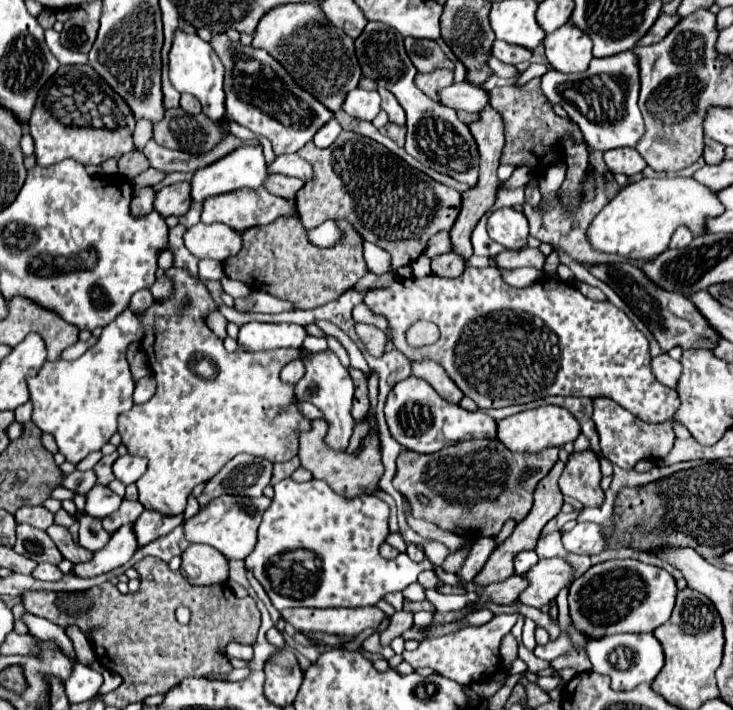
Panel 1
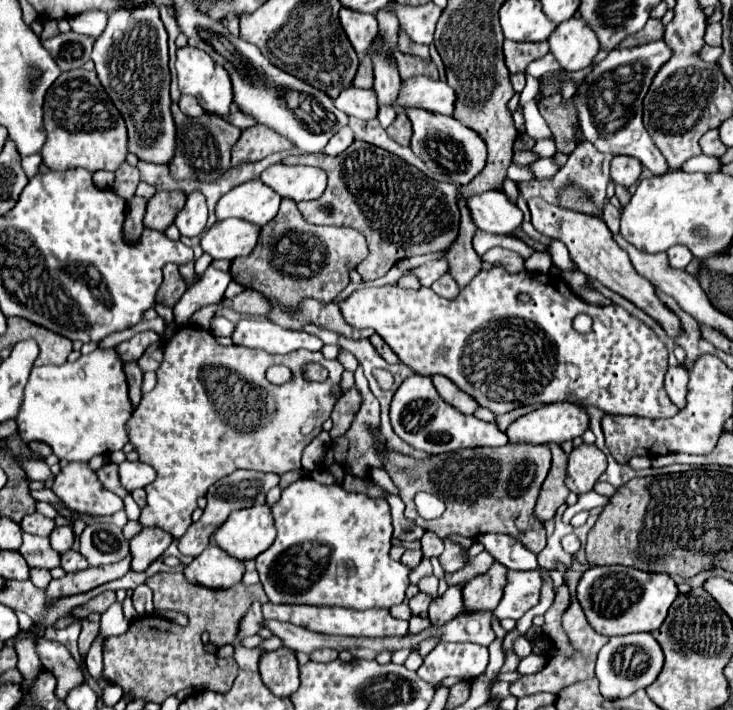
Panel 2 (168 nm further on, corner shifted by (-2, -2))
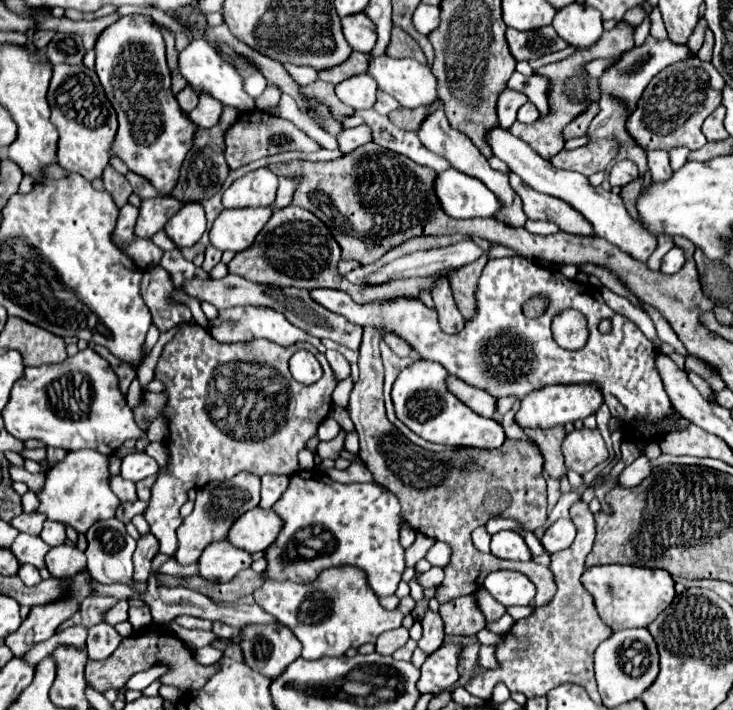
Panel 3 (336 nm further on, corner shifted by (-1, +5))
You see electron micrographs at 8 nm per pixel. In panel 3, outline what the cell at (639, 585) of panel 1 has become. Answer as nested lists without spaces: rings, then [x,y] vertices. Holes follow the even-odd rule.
[[[632,565],[590,567],[582,575],[584,589],[594,597],[600,619],[612,629],[648,627],[674,599],[674,579],[664,569],[644,569]]]

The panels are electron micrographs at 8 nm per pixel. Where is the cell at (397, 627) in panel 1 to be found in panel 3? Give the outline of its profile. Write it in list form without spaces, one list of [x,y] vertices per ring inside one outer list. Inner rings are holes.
[[[432,567],[430,571],[422,573],[422,577],[420,577],[420,585],[422,585],[424,589],[428,589],[428,587],[436,587],[436,585],[442,583],[442,579],[444,579],[444,569],[440,569],[440,567]]]

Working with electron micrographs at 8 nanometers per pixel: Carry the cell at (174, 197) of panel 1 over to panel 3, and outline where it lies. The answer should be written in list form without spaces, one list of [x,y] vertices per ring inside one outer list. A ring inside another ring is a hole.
[[[154,197],[154,199],[146,199],[142,201],[140,209],[138,209],[138,221],[136,221],[136,237],[144,237],[150,239],[154,233],[162,231],[166,221],[178,213],[182,207],[180,201],[176,201],[174,197]]]

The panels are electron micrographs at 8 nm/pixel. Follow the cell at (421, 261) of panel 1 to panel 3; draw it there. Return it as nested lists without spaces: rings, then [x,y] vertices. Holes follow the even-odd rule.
[[[472,241],[454,243],[448,247],[428,249],[428,251],[416,251],[406,257],[394,259],[386,263],[384,267],[376,269],[364,279],[364,285],[382,285],[396,279],[408,279],[408,277],[428,277],[442,269],[458,269],[472,261],[476,261],[484,251],[474,245]]]

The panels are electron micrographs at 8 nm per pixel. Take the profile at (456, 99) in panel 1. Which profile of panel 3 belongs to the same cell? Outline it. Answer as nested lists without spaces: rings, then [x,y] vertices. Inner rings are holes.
[[[388,55],[370,57],[368,75],[374,77],[378,89],[392,95],[402,107],[432,105],[438,97],[438,83],[428,65],[416,59],[394,59]]]

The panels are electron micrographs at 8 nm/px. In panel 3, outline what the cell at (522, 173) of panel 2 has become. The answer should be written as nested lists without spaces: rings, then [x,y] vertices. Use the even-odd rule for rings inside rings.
[[[492,127],[488,133],[486,133],[486,143],[490,145],[492,153],[502,159],[512,173],[520,175],[522,181],[526,185],[530,185],[532,189],[540,191],[540,193],[548,193],[552,197],[558,197],[566,203],[570,203],[576,211],[580,211],[586,221],[592,225],[594,233],[610,243],[614,243],[616,247],[620,247],[622,251],[626,251],[628,255],[632,255],[634,259],[646,263],[648,257],[654,253],[656,249],[656,237],[652,237],[644,225],[640,225],[640,221],[634,221],[626,207],[624,207],[624,201],[620,195],[612,193],[612,191],[604,191],[602,187],[592,187],[588,183],[588,179],[580,173],[574,173],[574,171],[562,171],[562,169],[556,169],[552,167],[550,161],[542,159],[528,143],[524,143],[522,139],[518,137],[512,137],[510,131],[502,129],[502,127]]]

